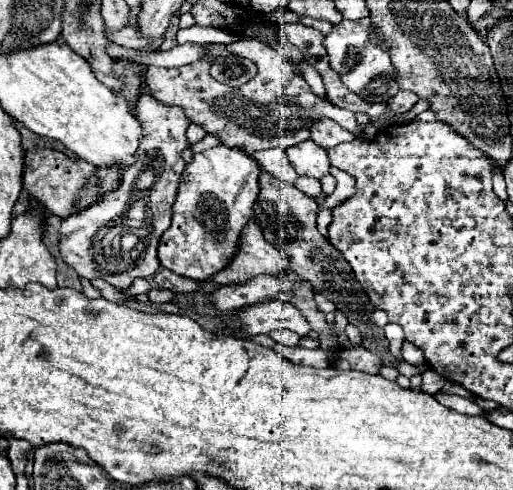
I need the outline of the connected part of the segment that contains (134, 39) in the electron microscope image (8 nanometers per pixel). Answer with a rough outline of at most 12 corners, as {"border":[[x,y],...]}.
{"border":[[134,24],[114,36],[106,30],[112,42],[142,50],[150,38],[140,36]]}

